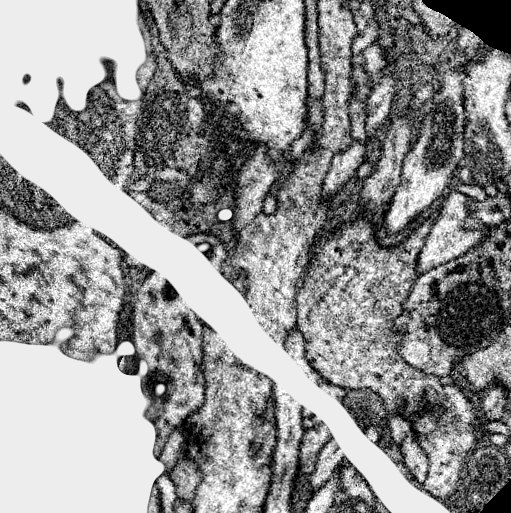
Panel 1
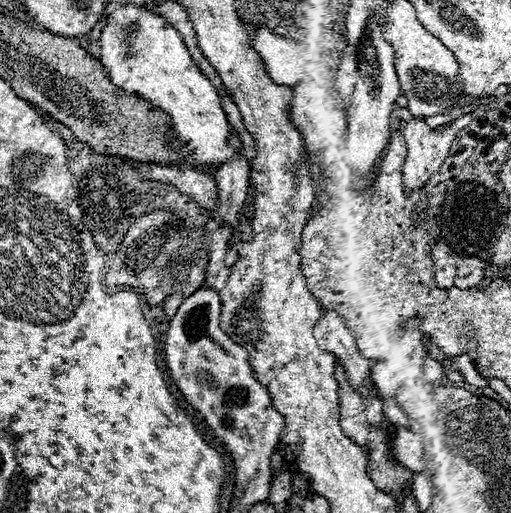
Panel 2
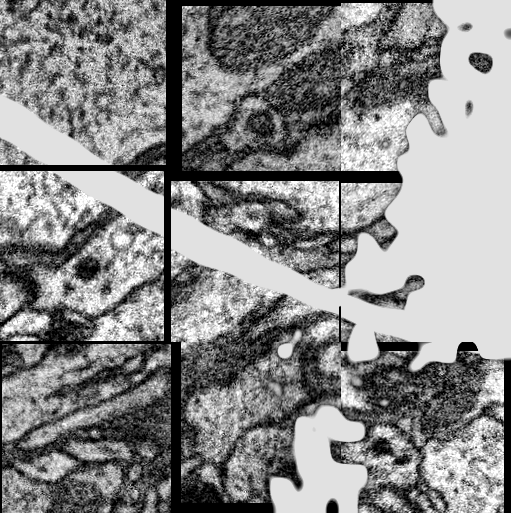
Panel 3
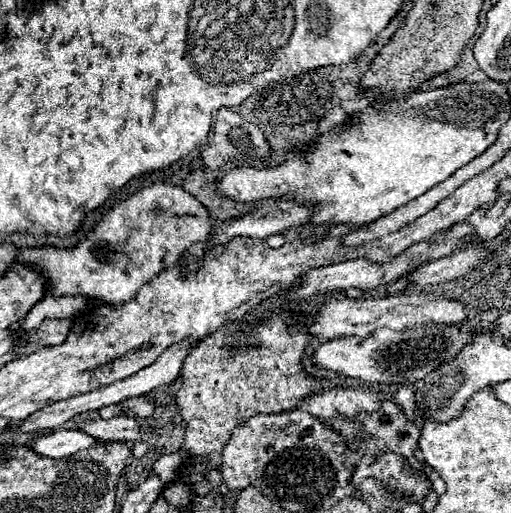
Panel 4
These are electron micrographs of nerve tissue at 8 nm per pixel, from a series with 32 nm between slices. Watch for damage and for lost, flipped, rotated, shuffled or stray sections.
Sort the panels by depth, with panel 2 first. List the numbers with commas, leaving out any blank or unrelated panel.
2, 1, 4, 3

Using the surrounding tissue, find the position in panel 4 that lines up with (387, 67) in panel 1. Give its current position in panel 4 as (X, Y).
(464, 261)

